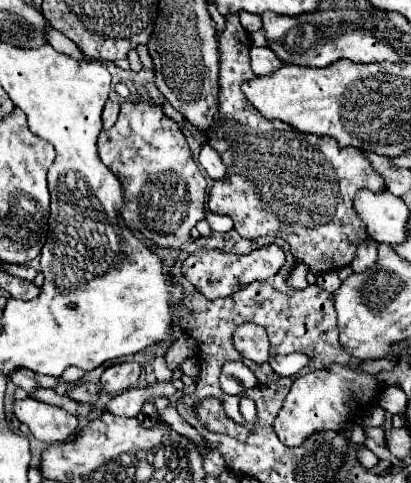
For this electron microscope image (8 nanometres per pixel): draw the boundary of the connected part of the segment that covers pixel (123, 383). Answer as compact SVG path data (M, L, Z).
M139 363L111 365L101 375L101 389L103 389L103 393L119 395L121 391L125 391L137 383L139 373L141 373Z

